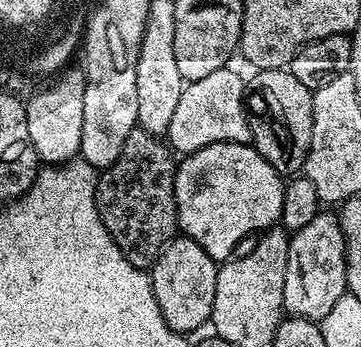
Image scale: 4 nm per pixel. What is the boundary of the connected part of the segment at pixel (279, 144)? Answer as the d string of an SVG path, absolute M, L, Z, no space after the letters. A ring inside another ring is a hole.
M290 69L282 70L261 70L258 71L259 77L259 95L252 101L249 106L249 117L251 119L251 142L256 152L265 156L269 164L277 173L284 176L290 174L299 174L303 169L307 153L309 152L309 140L313 136L313 91L305 88L297 76L291 74Z

